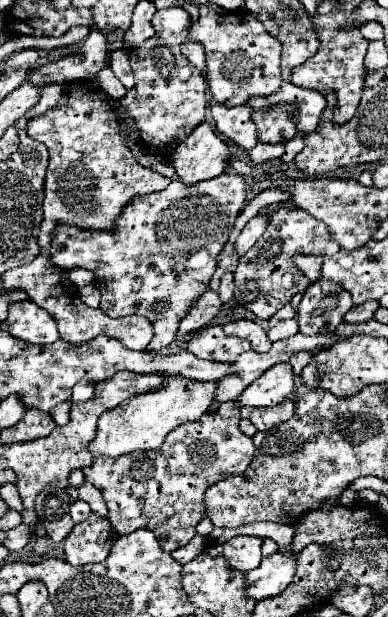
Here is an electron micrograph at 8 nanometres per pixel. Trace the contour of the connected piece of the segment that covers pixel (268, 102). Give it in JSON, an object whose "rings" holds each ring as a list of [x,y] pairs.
{"rings":[[[283,83],[279,93],[271,93],[267,97],[253,97],[251,101],[247,101],[251,109],[269,109],[271,105],[279,105],[279,103],[293,103],[295,109],[299,109],[299,113],[295,113],[297,131],[307,135],[315,131],[327,101],[319,91],[301,89],[293,83]]]}

